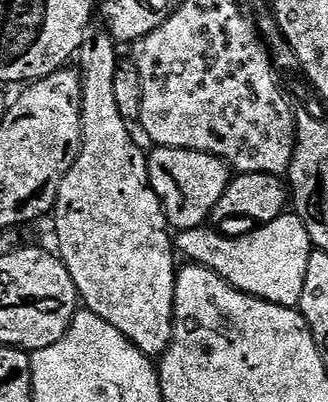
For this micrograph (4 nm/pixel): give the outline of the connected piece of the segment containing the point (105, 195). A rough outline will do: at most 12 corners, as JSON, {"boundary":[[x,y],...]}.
{"boundary":[[117,42],[78,52],[80,152],[53,207],[79,302],[172,344],[178,263],[115,104]]}

